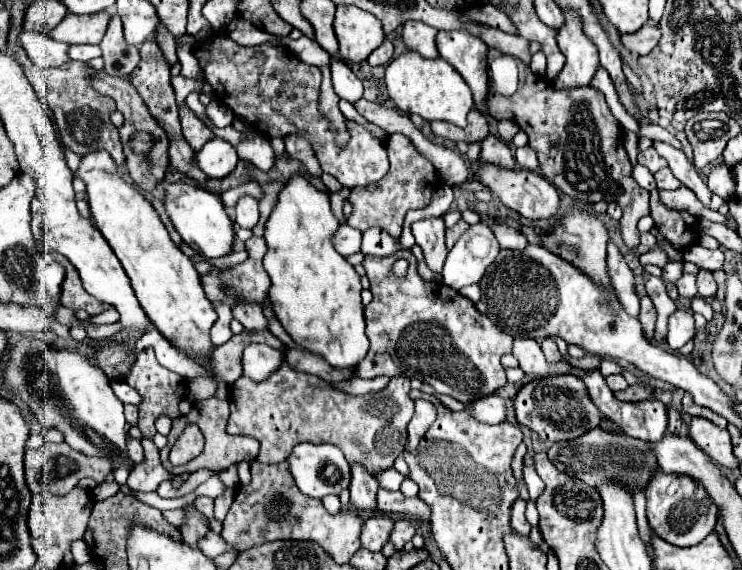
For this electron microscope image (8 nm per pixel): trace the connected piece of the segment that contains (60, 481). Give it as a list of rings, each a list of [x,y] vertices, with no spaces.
[[[45,442],[39,450],[27,450],[25,458],[25,482],[31,490],[31,494],[39,494],[39,492],[49,492],[49,494],[57,494],[57,496],[65,496],[67,492],[71,492],[77,482],[85,476],[91,476],[95,480],[99,480],[99,484],[105,482],[105,478],[113,472],[111,462],[107,458],[99,458],[99,456],[85,456],[77,450],[73,450],[69,444],[61,442],[61,444],[51,444]]]

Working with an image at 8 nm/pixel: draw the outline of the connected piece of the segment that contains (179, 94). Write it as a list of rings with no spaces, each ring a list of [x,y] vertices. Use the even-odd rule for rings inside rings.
[[[181,75],[172,76],[171,84],[175,92],[176,102],[178,106],[185,104],[184,100],[190,92],[201,90],[203,82],[203,80],[183,78]]]

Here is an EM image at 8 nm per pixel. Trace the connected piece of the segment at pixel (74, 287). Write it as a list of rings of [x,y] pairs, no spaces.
[[[57,254],[55,258],[63,268],[65,268],[65,280],[61,284],[61,304],[71,308],[71,310],[85,310],[89,316],[95,316],[95,314],[101,314],[105,310],[109,310],[111,306],[105,304],[105,302],[99,302],[97,298],[93,298],[91,294],[85,292],[85,288],[81,286],[81,280],[77,278],[77,270],[73,270],[71,262]]]

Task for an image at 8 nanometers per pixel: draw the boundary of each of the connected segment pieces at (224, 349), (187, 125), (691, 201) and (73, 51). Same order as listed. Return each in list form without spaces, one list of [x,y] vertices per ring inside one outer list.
[[[263,330],[263,332],[243,332],[239,336],[233,336],[229,342],[225,342],[223,346],[217,346],[215,352],[213,352],[213,366],[215,366],[215,372],[227,382],[227,384],[233,384],[237,378],[243,376],[243,364],[241,364],[241,354],[243,350],[253,344],[253,342],[263,342],[263,344],[269,344],[271,348],[277,348],[277,350],[285,350],[283,342],[279,338],[275,338],[269,330]]]
[[[187,106],[179,108],[179,118],[181,118],[183,136],[185,136],[185,140],[189,142],[189,146],[193,150],[201,150],[205,142],[209,142],[211,138],[215,138],[215,134]]]
[[[679,186],[679,188],[673,190],[673,192],[661,190],[659,194],[661,194],[661,202],[663,202],[665,206],[673,208],[673,210],[681,210],[681,212],[685,210],[685,212],[697,216],[699,220],[711,220],[711,222],[721,222],[721,224],[725,222],[725,216],[721,216],[719,212],[703,206],[703,204],[699,202],[699,198],[697,198],[687,186]]]
[[[71,46],[69,48],[69,56],[71,56],[71,60],[89,62],[91,58],[101,56],[101,48],[99,46]]]

